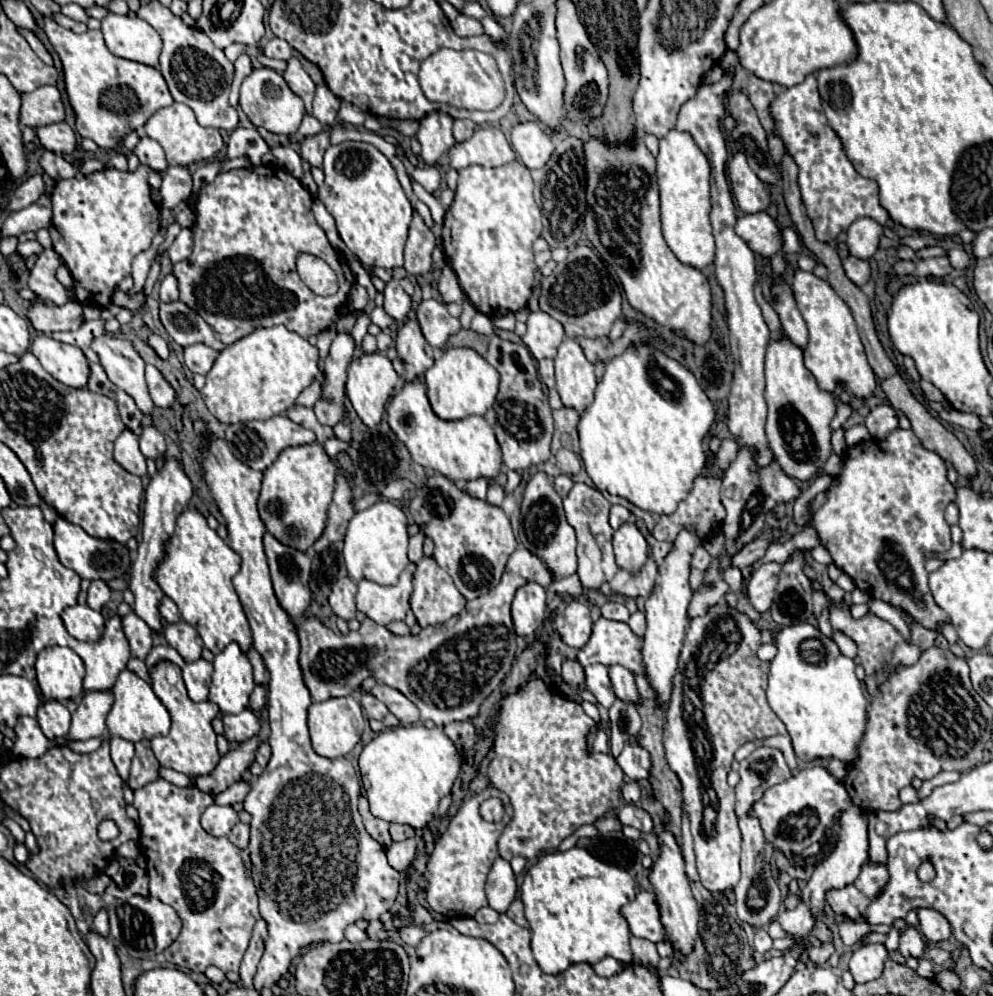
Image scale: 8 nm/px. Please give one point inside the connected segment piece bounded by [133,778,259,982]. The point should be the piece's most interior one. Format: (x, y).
(207, 880)

